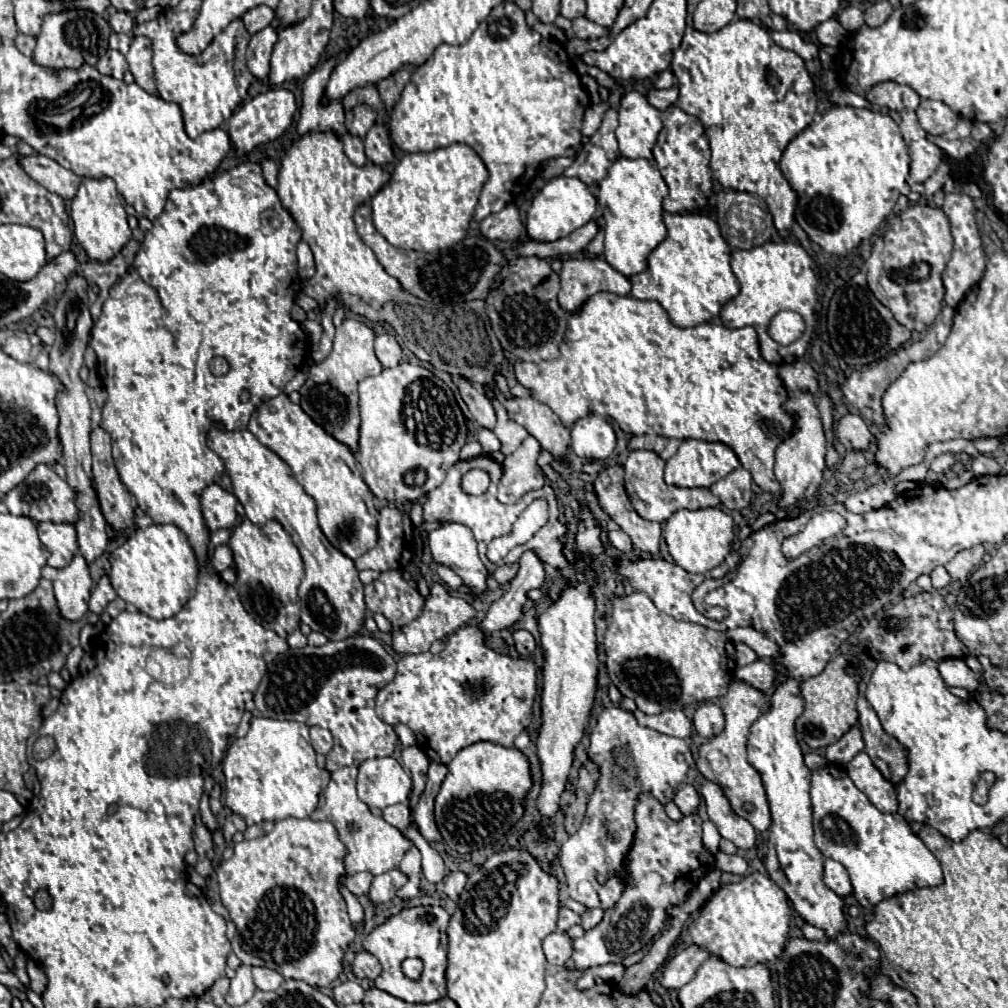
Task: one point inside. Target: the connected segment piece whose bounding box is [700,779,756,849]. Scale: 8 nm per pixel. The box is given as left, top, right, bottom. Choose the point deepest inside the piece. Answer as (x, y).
(737, 829)

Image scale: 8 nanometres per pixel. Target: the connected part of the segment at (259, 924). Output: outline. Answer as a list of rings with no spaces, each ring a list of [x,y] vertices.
[[[288,817],[276,821],[274,829],[258,839],[240,841],[234,845],[234,855],[222,861],[216,869],[216,881],[220,897],[236,923],[236,937],[232,951],[244,965],[262,965],[278,971],[286,979],[298,979],[312,987],[328,987],[342,973],[342,961],[346,947],[354,941],[354,927],[346,913],[346,901],[340,895],[338,881],[344,875],[346,845],[338,837],[338,831],[328,821],[312,821]]]

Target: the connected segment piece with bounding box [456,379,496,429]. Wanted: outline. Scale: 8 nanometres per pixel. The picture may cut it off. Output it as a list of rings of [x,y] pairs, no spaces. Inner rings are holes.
[[[458,379],[456,385],[458,385],[458,389],[462,393],[462,399],[468,405],[474,421],[480,427],[494,429],[494,425],[496,425],[496,413],[494,413],[492,403],[486,399],[486,395],[482,395],[476,387],[470,387],[470,383],[466,383],[466,379]]]

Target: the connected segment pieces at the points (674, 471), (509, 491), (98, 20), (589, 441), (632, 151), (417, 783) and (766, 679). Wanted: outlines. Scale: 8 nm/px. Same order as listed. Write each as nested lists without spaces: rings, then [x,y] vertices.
[[[684,439],[678,453],[666,463],[666,483],[676,487],[710,487],[718,479],[724,479],[730,471],[740,465],[738,457],[724,443],[706,443],[698,439]]]
[[[534,437],[522,441],[522,445],[504,459],[502,479],[498,483],[498,501],[504,505],[518,503],[528,491],[542,489],[546,477],[538,467],[536,459],[540,455],[540,443]]]
[[[64,11],[58,15],[46,15],[42,33],[34,49],[34,61],[48,69],[80,69],[82,65],[96,65],[100,55],[108,49],[110,25],[104,17],[88,11],[88,31],[86,31],[86,11]]]
[[[586,415],[572,425],[572,449],[578,457],[606,459],[616,449],[616,433],[604,417]]]
[[[630,91],[624,95],[618,113],[620,125],[616,129],[616,139],[620,155],[624,159],[652,159],[652,149],[662,131],[660,111],[652,107],[642,93]]]
[[[404,747],[402,749],[402,765],[410,771],[412,781],[414,781],[414,787],[412,787],[414,795],[410,795],[410,801],[408,801],[410,811],[414,811],[414,807],[416,807],[416,803],[418,803],[422,791],[424,791],[428,763],[430,763],[428,757],[418,747]]]
[[[758,659],[758,661],[742,667],[742,669],[736,669],[734,677],[750,683],[752,687],[756,687],[760,691],[770,691],[774,685],[774,679],[776,679],[776,671],[774,671],[772,663]]]

